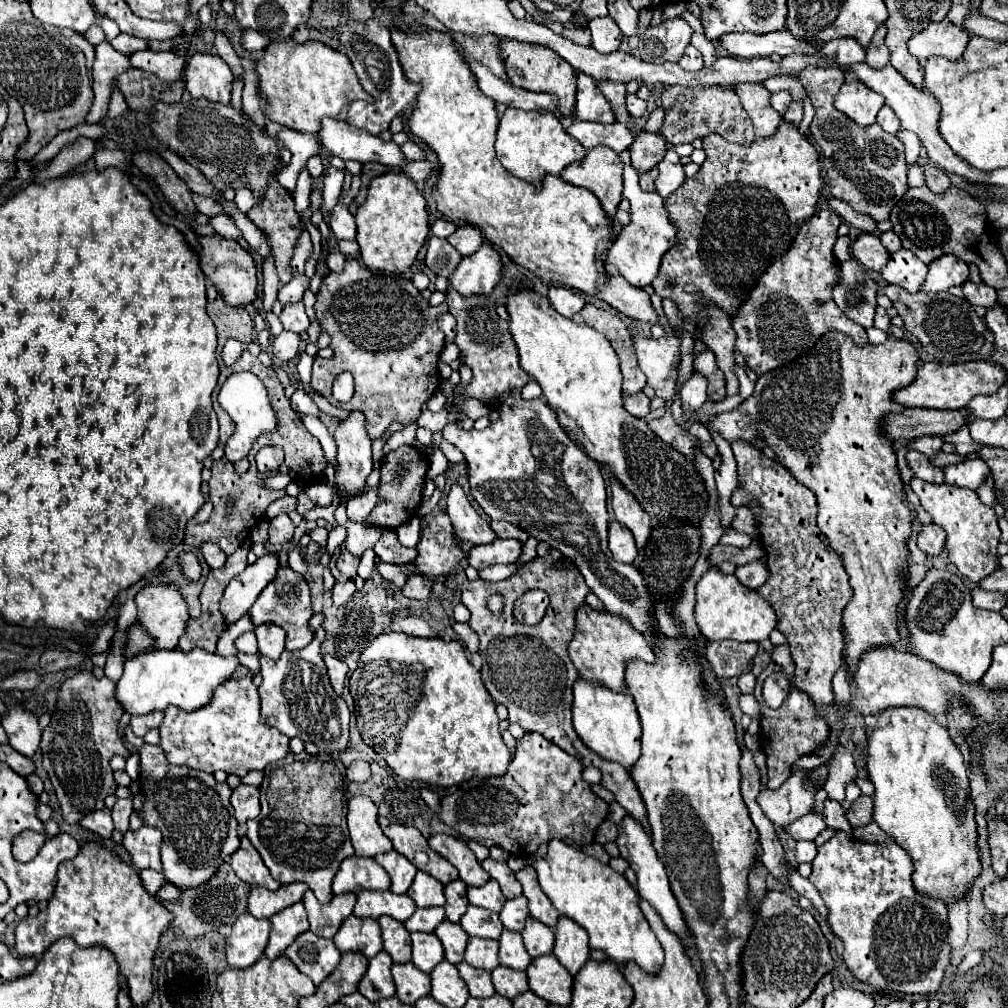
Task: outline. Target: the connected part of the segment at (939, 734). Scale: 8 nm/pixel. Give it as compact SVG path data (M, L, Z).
M900 706L884 710L876 716L876 728L868 736L868 776L876 786L874 792L874 820L876 824L902 846L912 862L914 888L932 898L940 898L946 904L952 898L962 898L970 884L980 874L978 846L976 846L976 822L974 822L974 802L970 798L970 780L964 766L960 750L952 744L944 724L928 714L926 710L914 706Z

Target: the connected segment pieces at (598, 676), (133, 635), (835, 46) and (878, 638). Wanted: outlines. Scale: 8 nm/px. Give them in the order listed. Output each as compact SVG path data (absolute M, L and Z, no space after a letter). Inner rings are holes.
M586 604L580 606L576 612L576 632L568 646L568 654L570 654L570 660L574 662L580 678L584 678L588 682L598 682L598 684L602 684L614 692L622 692L622 694L628 692L626 682L624 682L624 670L626 670L626 662L630 658L638 658L648 664L656 662L656 656L654 656L648 640L642 634L638 634L628 622L624 622L618 616L612 616L610 612L596 612Z
M130 626L130 630L128 630L128 632L130 632L130 634L128 634L126 658L136 656L136 654L140 654L140 652L148 650L148 644L152 644L152 638L150 638L144 630L140 630L138 626Z
M836 38L836 40L824 44L824 48L820 50L820 56L836 60L840 64L840 68L844 70L844 66L848 66L848 64L864 62L866 50L854 38Z
M828 332L828 334L822 334L820 340L812 346L810 352L806 352L804 356L800 356L796 362L790 364L790 368L776 368L776 370L770 370L766 374L762 374L758 380L756 380L756 388L754 388L754 394L752 398L748 398L746 402L742 402L736 410L732 412L722 412L722 414L716 414L714 418L708 420L708 428L718 432L724 440L732 442L736 438L744 438L748 442L756 442L758 438L766 440L770 444L770 448L776 452L778 460L790 470L790 474L802 482L806 488L810 488L816 498L818 498L818 526L820 530L828 536L830 540L830 546L842 556L844 560L844 568L850 576L850 586L854 590L848 606L844 608L844 630L846 630L846 636L848 636L848 656L846 656L846 662L848 662L848 672L852 674L852 670L856 668L860 656L868 650L868 648L874 648L874 646L884 646L884 644L894 644L900 640L900 634L898 634L898 624L896 624L896 610L898 610L898 604L902 600L902 572L906 568L906 556L908 556L908 548L906 548L906 540L912 532L912 510L906 506L904 502L904 490L902 490L902 478L900 478L900 472L896 468L896 454L892 450L892 442L888 438L884 438L880 434L880 420L884 418L884 414L888 412L902 412L902 406L896 404L892 400L892 392L898 390L898 388L904 388L908 386L914 378L916 378L916 362L918 362L918 352L914 348L912 342L908 340L900 340L900 338L894 338L894 336L888 336L884 344L878 344L878 346L872 346L872 344L864 344L864 346L856 346L852 342L852 338L848 338L846 334L842 332Z

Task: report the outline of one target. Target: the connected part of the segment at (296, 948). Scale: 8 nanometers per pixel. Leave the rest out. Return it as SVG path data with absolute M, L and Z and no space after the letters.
M312 932L300 934L284 954L296 964L302 974L310 976L316 986L324 982L324 978L328 978L332 970L336 970L336 964L340 964L342 958L332 940L320 938Z

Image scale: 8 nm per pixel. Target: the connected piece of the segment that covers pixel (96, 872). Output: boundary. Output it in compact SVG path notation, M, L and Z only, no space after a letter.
M86 842L78 856L62 862L58 868L58 884L54 890L54 896L48 902L48 908L42 910L38 916L27 916L24 920L20 920L20 924L16 926L16 952L20 956L40 956L54 940L62 938L62 936L70 936L74 938L80 946L106 946L108 950L114 952L118 964L120 964L120 972L124 974L128 988L130 988L130 998L136 1006L146 1004L152 994L154 994L154 986L152 986L152 966L154 966L154 954L160 946L160 936L162 932L172 924L172 914L154 898L146 892L142 880L140 880L140 872L132 866L128 866L114 850L106 848L100 842Z

